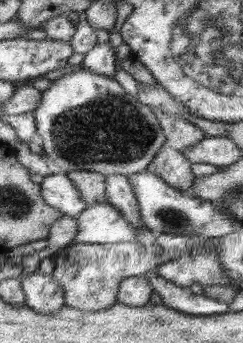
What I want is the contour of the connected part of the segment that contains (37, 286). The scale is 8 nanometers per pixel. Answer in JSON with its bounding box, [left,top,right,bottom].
[20,271,66,313]

